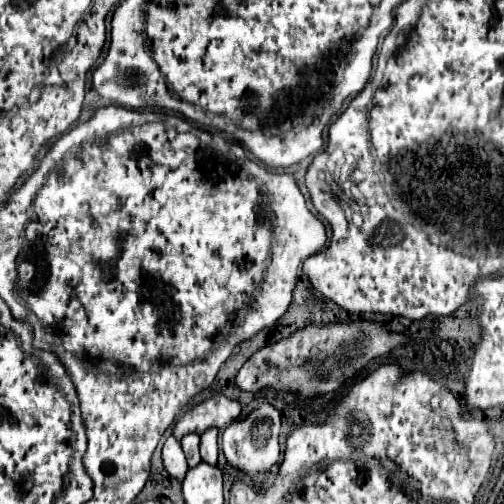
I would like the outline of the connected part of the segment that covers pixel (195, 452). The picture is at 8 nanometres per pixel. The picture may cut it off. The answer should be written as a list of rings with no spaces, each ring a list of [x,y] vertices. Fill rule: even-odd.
[[[186,434],[182,440],[182,450],[188,458],[188,466],[196,466],[202,458],[200,458],[200,450],[198,450],[198,444],[200,444],[200,436],[198,434]]]

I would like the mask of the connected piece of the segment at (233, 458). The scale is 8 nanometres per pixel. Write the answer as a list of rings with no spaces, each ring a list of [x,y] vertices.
[[[264,402],[256,410],[252,410],[246,418],[232,422],[230,426],[222,428],[222,450],[234,468],[240,468],[256,478],[256,484],[262,484],[268,470],[278,462],[280,458],[280,446],[278,446],[278,434],[280,434],[282,414],[270,404]]]

